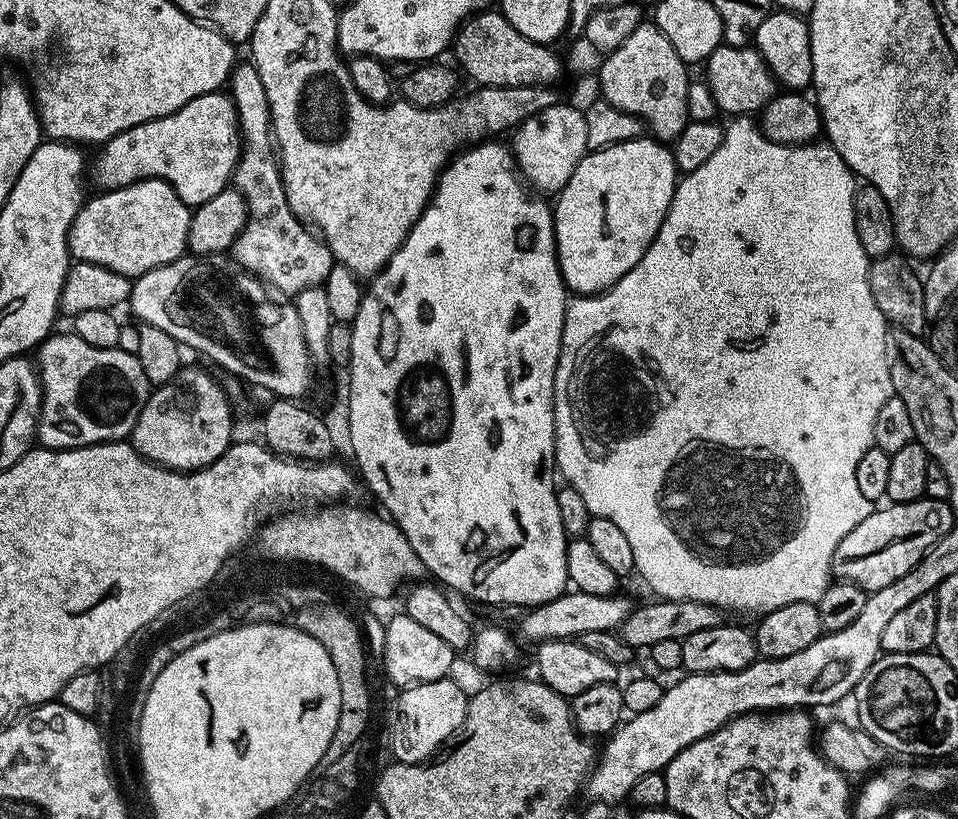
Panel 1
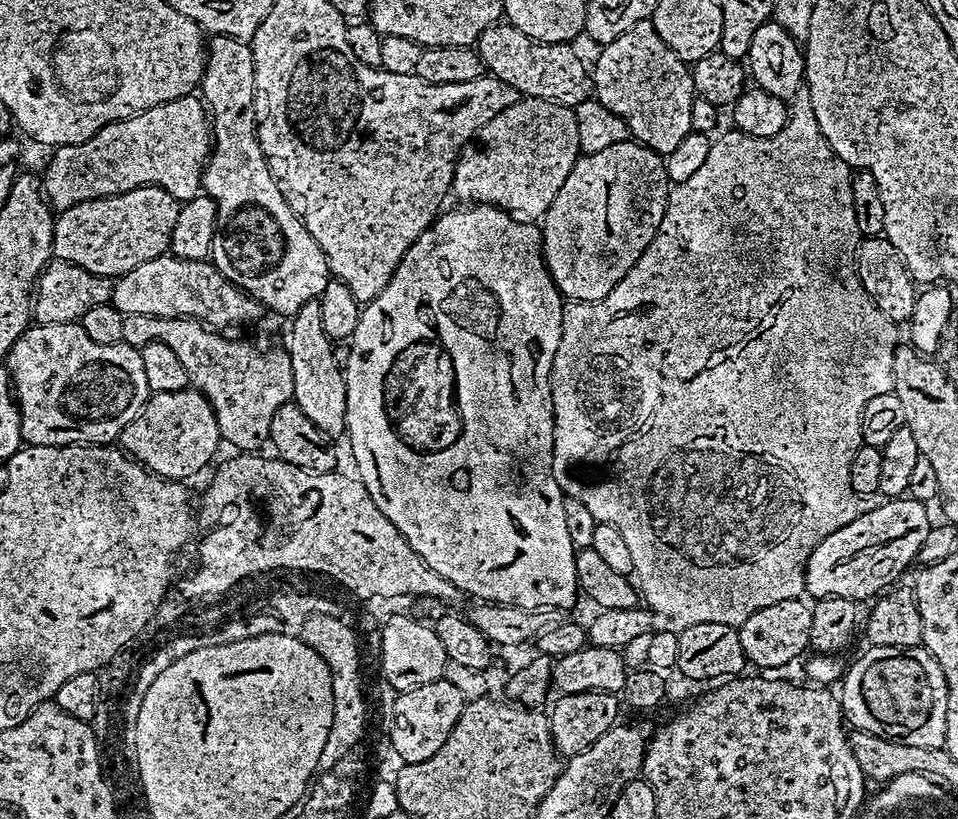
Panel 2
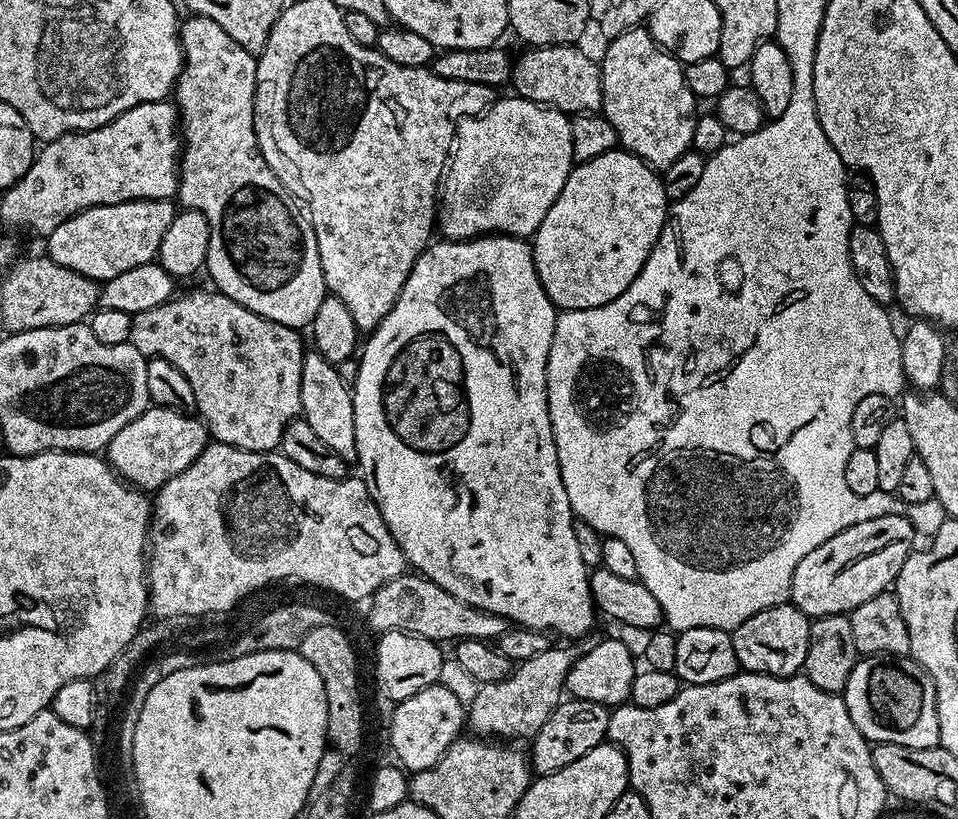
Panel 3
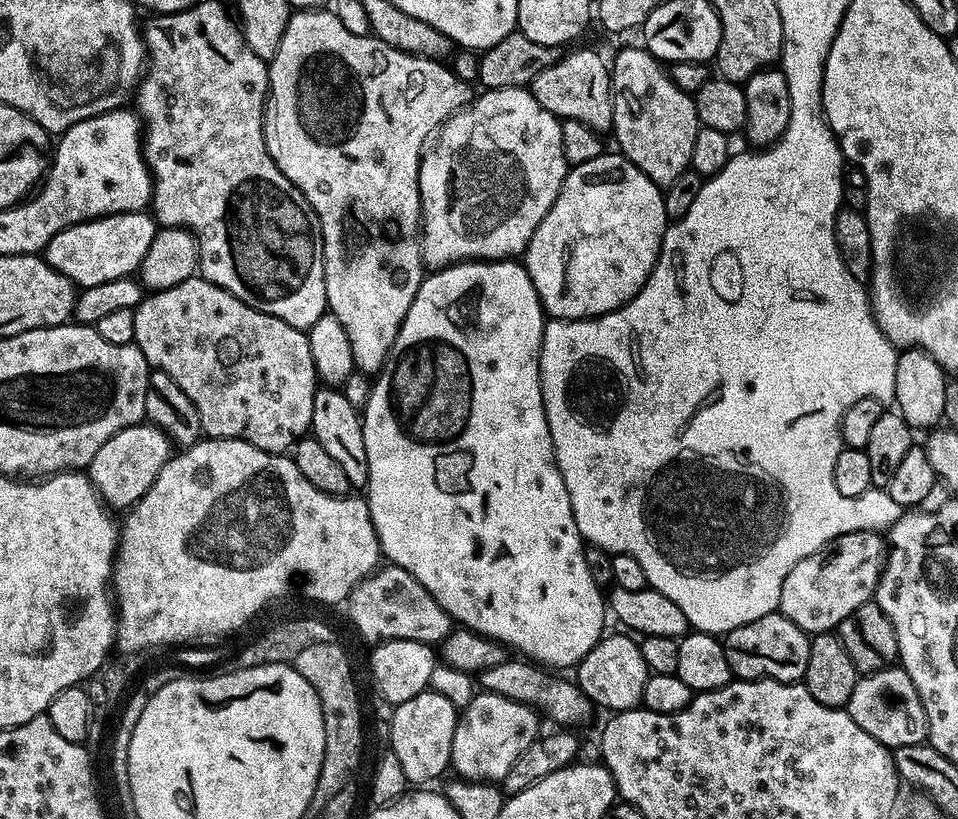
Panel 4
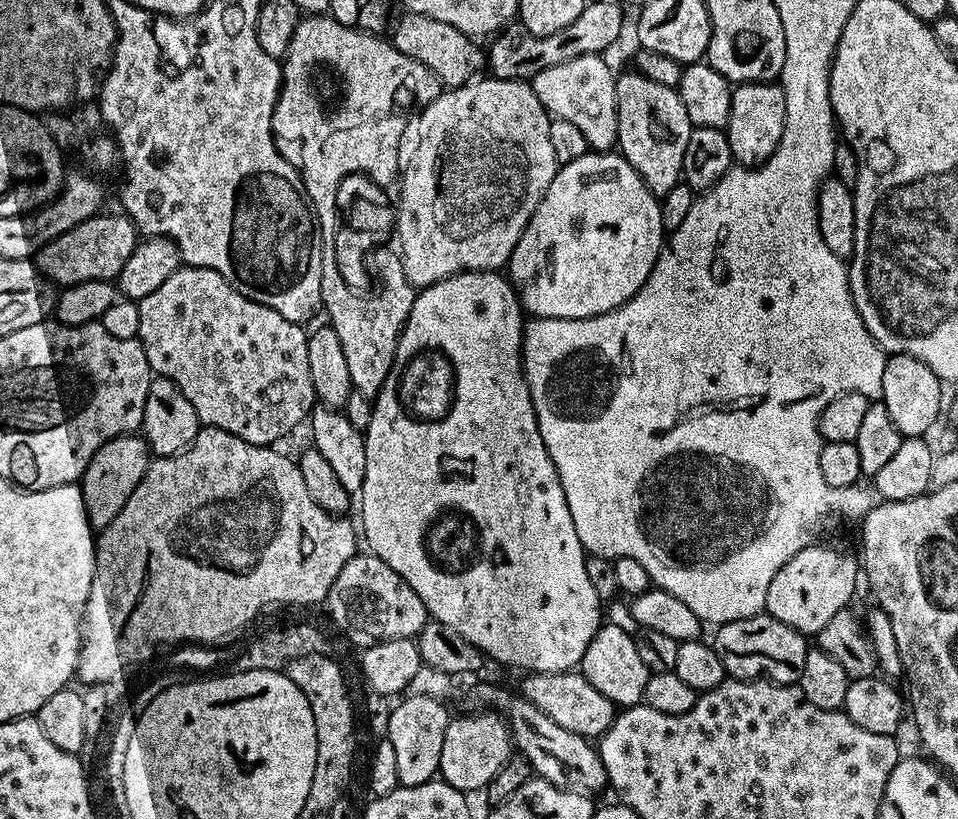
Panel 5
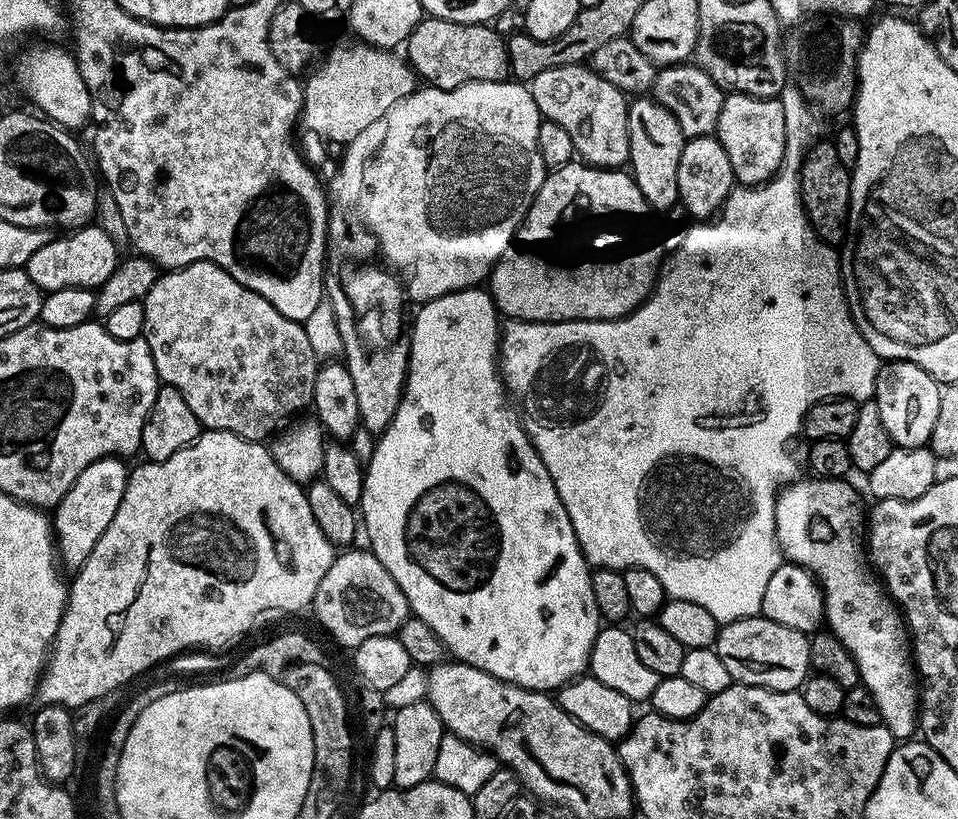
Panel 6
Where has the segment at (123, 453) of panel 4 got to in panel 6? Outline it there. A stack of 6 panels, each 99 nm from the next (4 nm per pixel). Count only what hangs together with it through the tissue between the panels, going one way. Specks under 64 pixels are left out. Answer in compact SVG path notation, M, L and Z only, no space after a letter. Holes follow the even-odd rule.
M105 456L103 460L86 466L86 470L82 470L82 474L78 474L78 478L70 486L68 493L61 498L59 504L55 505L54 539L58 556L65 565L68 563L72 570L79 570L86 562L86 558L90 558L90 550L94 550L98 538L102 538L102 530L106 530L106 526L110 526L114 514L118 514L118 502L122 502L122 494L126 494L126 482L130 471L129 465L124 464L127 463L123 459Z

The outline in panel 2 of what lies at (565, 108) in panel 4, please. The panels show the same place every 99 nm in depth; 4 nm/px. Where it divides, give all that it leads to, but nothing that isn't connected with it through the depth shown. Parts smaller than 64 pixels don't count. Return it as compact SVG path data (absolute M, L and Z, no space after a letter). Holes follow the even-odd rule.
M497 22L482 30L474 45L479 52L485 69L502 82L514 86L521 97L529 100L545 100L575 109L577 104L593 95L589 65L580 61L571 43L539 44L530 39L513 24Z

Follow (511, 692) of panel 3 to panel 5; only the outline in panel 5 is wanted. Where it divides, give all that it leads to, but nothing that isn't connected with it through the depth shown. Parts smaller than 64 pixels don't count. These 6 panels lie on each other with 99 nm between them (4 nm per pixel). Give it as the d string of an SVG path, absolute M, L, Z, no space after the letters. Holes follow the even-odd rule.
M480 710L473 716L460 716L449 719L446 738L442 738L442 758L440 759L439 779L445 780L454 790L473 794L487 789L489 782L502 770L504 763L514 752L512 734L503 716L492 710Z

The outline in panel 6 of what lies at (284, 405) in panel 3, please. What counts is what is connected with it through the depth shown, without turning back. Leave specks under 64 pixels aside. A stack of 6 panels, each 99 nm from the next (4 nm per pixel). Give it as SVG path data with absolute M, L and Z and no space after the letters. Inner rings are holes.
M199 260L157 275L142 303L142 339L150 346L156 375L186 398L186 406L194 410L194 418L205 429L233 432L247 440L264 442L275 437L290 418L300 414L295 412L311 405L318 357L314 346L310 346L310 338L306 338L303 323L278 314L266 298L242 286L242 282L214 262Z

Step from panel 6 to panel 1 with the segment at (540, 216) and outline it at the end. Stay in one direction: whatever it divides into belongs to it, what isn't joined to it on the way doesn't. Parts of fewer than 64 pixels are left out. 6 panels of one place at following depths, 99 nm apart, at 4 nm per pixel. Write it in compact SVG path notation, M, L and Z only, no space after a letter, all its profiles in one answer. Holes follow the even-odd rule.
M641 138L615 144L609 148L589 151L578 162L570 182L554 200L554 230L556 231L556 261L560 263L560 276L573 293L595 296L612 288L646 254L654 242L662 222L672 205L678 183L676 159L667 143L655 138Z

